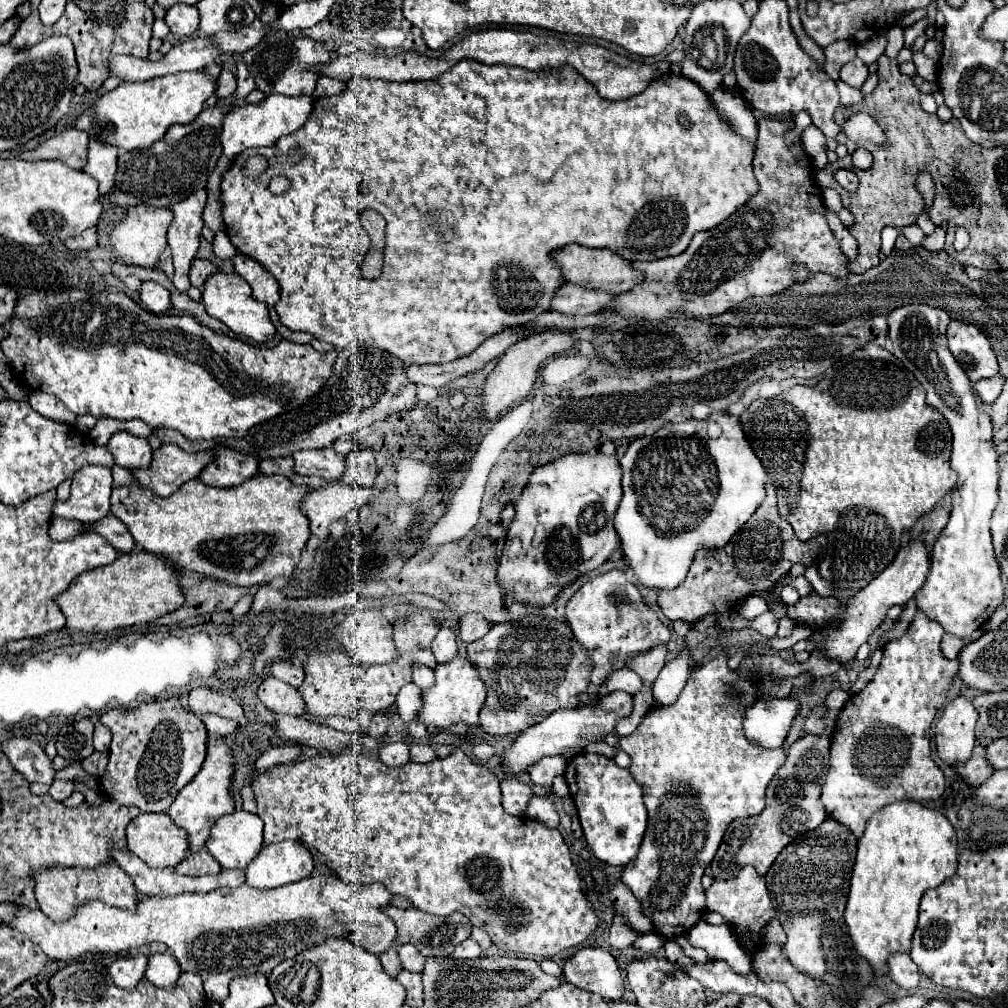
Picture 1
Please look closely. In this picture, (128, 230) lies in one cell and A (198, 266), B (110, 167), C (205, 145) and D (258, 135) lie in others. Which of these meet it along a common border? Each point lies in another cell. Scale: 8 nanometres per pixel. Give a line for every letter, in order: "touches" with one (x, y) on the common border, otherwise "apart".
A: apart
B: apart
C: touches (147, 204)
D: apart

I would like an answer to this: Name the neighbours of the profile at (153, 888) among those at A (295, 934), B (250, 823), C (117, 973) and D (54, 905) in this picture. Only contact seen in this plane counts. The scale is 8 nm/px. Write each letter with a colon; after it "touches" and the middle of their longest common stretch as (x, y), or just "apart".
A: touches (191, 892)
B: touches (234, 868)
C: apart
D: touches (127, 875)

